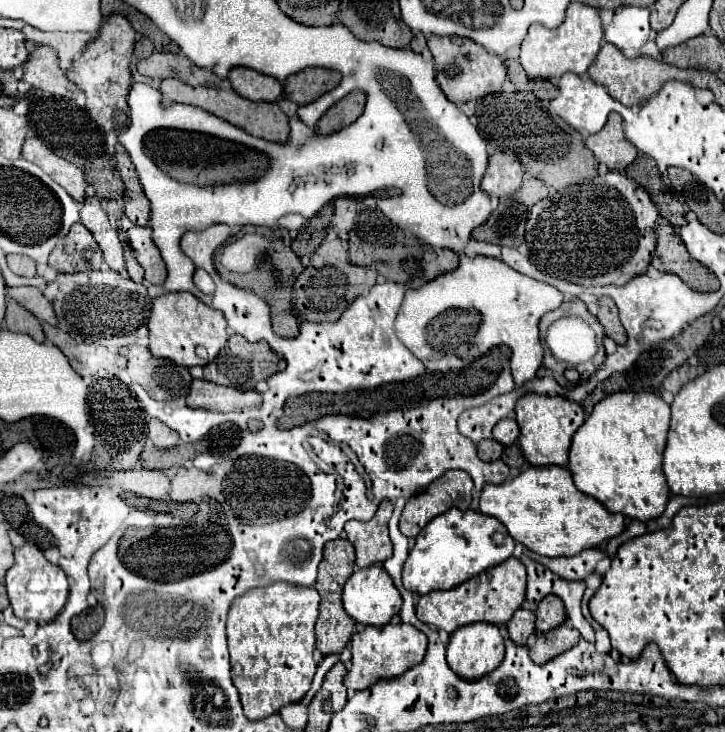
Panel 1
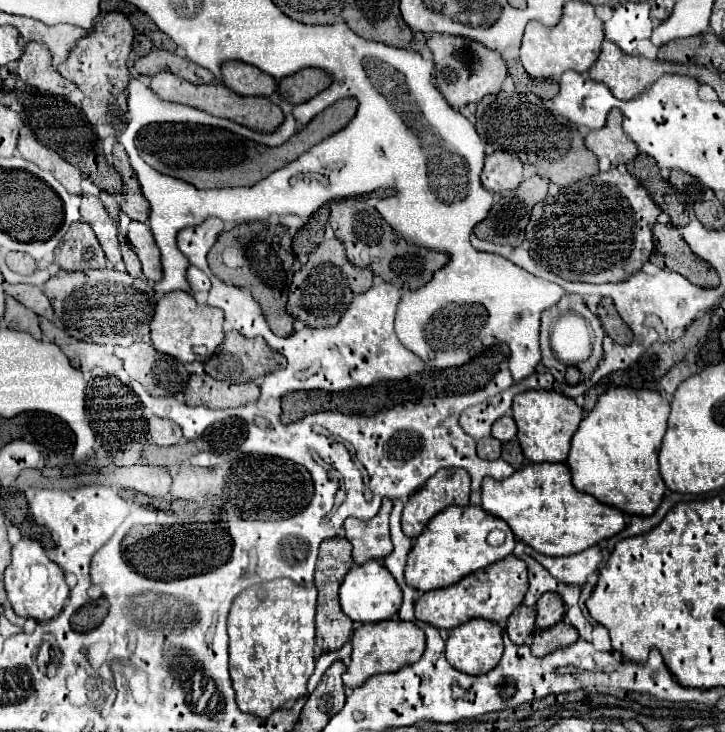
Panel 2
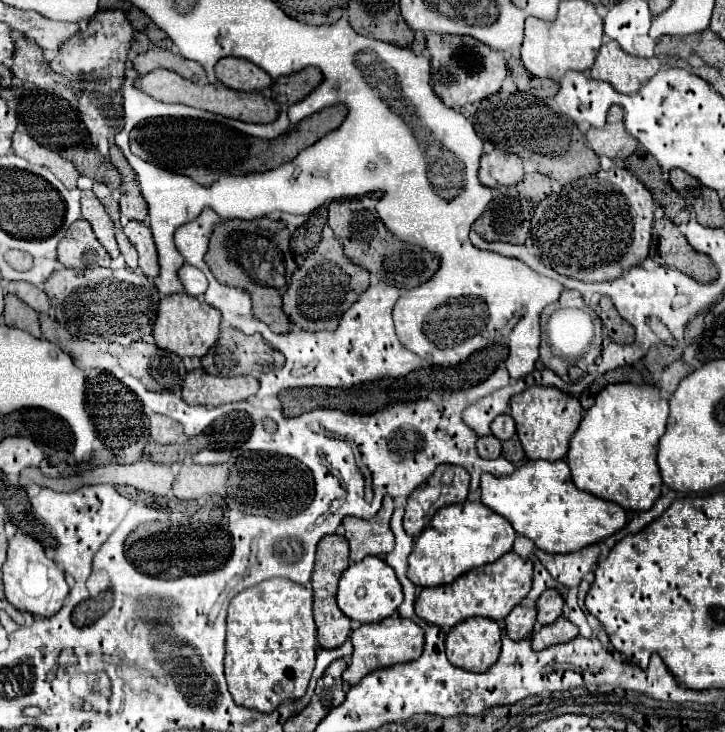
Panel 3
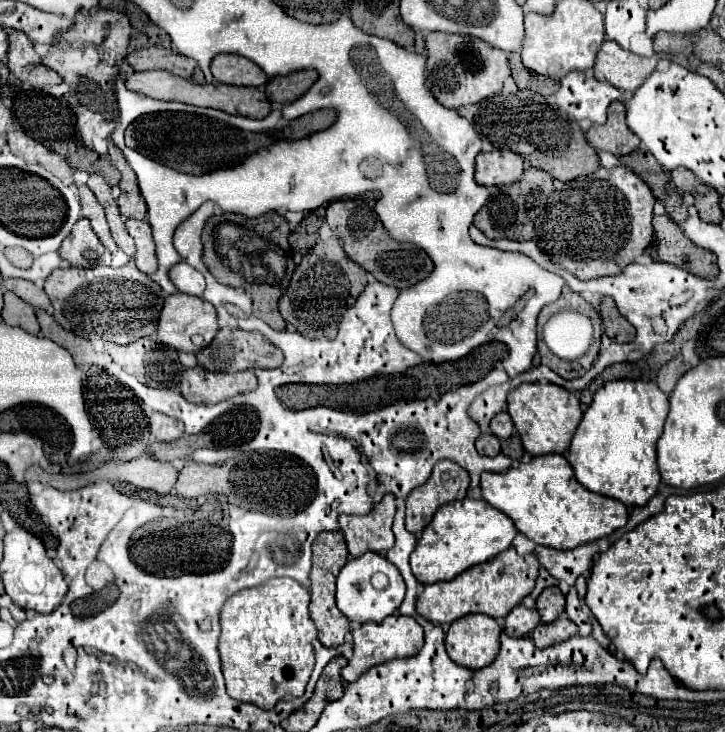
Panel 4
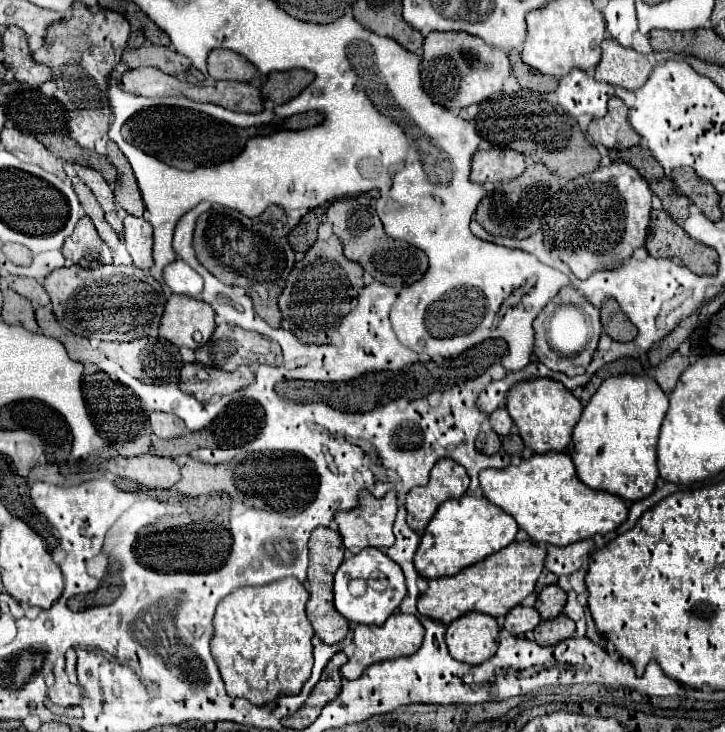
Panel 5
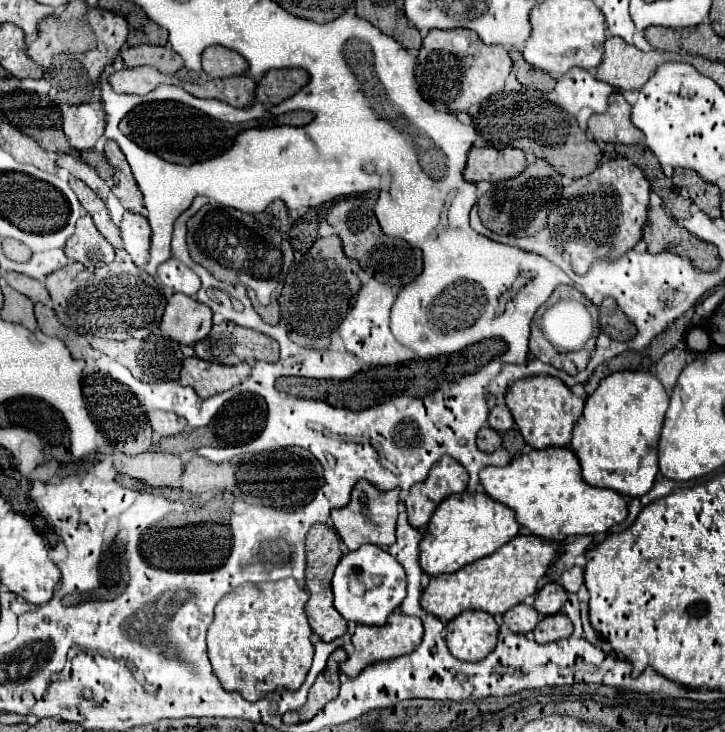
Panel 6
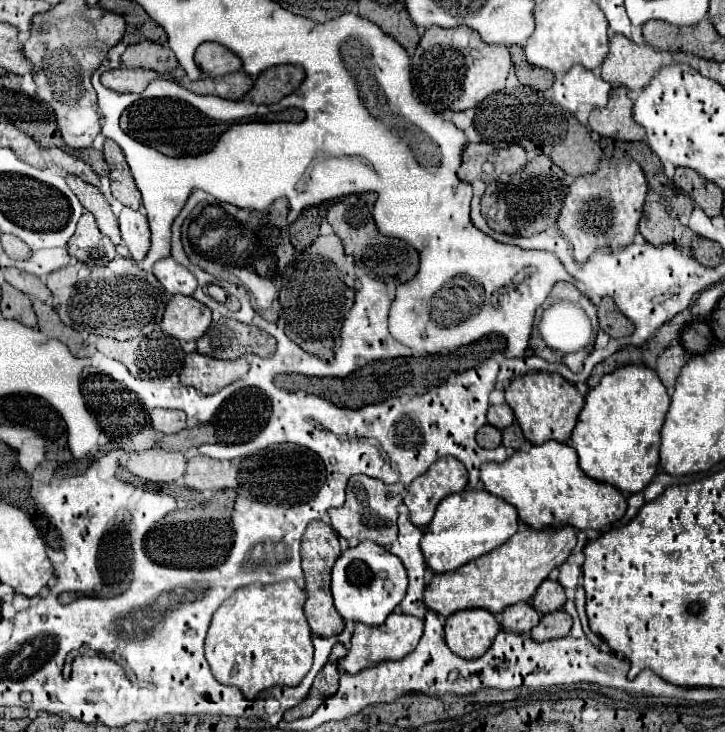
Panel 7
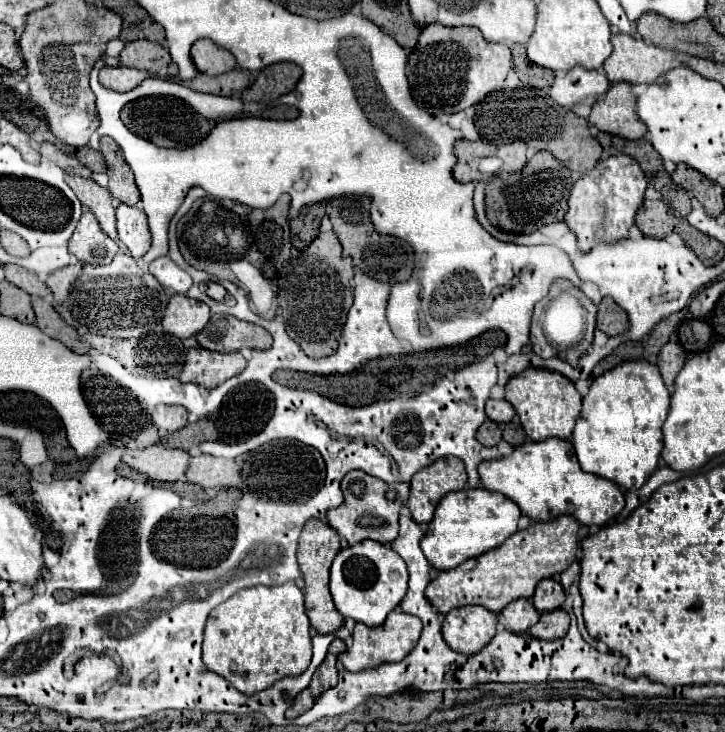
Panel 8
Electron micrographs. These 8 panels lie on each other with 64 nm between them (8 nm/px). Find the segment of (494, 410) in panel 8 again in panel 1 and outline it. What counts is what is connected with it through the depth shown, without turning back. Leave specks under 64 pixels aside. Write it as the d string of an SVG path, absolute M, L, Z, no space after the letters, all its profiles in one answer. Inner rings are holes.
M504 418L504 420L500 420L496 426L494 426L494 438L502 444L502 446L510 446L516 438L518 438L518 434L520 434L520 428L518 428L518 424L516 424L516 420L510 420L510 418Z

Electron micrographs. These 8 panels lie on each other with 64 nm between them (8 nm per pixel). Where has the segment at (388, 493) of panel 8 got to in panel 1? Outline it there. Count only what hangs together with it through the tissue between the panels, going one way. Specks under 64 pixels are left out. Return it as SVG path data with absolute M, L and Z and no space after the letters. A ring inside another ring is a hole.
M384 500L376 516L368 522L350 520L344 526L346 538L356 548L356 566L366 568L372 564L382 564L392 556L392 542L388 538L388 520L392 516L392 504Z

